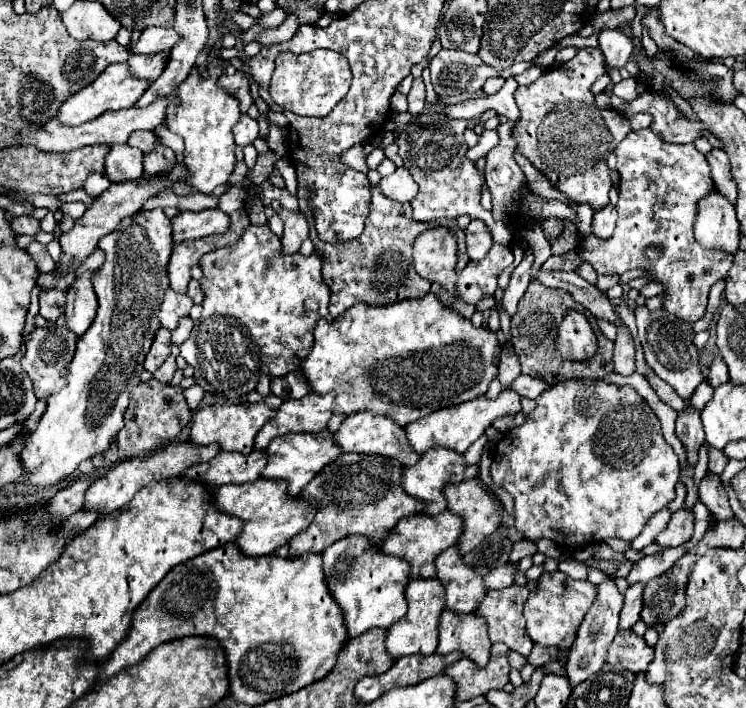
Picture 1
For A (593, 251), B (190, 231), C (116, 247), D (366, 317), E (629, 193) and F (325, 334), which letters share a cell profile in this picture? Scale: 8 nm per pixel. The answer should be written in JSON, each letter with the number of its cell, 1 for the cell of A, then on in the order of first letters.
{"A":1,"B":2,"C":3,"D":4,"E":1,"F":4}

